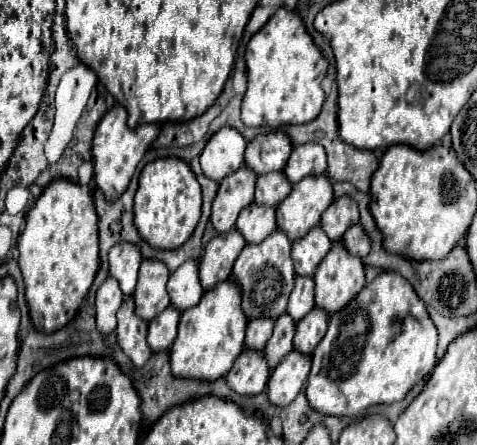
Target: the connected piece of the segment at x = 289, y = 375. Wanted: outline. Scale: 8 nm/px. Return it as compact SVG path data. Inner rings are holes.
M297 350L289 352L281 364L271 372L267 382L269 402L275 406L287 406L301 392L311 370L311 358L299 354Z

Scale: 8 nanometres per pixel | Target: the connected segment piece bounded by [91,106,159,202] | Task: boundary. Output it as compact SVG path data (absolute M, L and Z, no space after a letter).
M113 106L97 124L95 136L93 136L93 164L95 164L95 186L103 192L107 202L115 202L125 190L127 184L141 162L143 154L147 152L149 144L157 138L159 126L157 124L141 124L137 128L127 128L127 110L123 106Z

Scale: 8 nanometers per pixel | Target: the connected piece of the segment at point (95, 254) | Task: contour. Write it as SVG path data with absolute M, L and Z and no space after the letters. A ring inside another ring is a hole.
M65 178L51 182L27 212L17 248L33 326L45 334L61 330L75 318L99 268L99 232L89 186Z

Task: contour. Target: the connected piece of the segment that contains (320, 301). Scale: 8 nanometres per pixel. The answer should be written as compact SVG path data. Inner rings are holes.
M333 244L331 252L319 264L313 280L315 280L315 306L325 310L327 314L335 314L335 312L343 310L363 290L365 268L363 268L363 262L359 256L351 256L349 252L343 252L343 248L339 248L339 244Z

